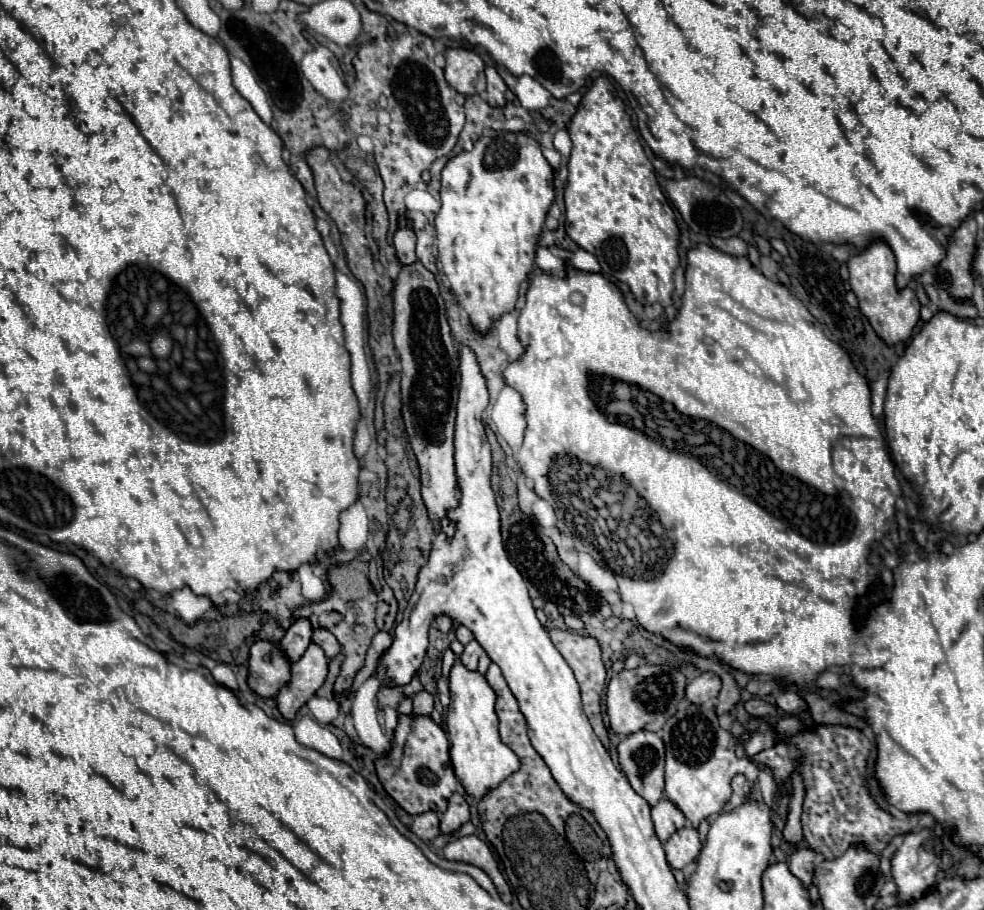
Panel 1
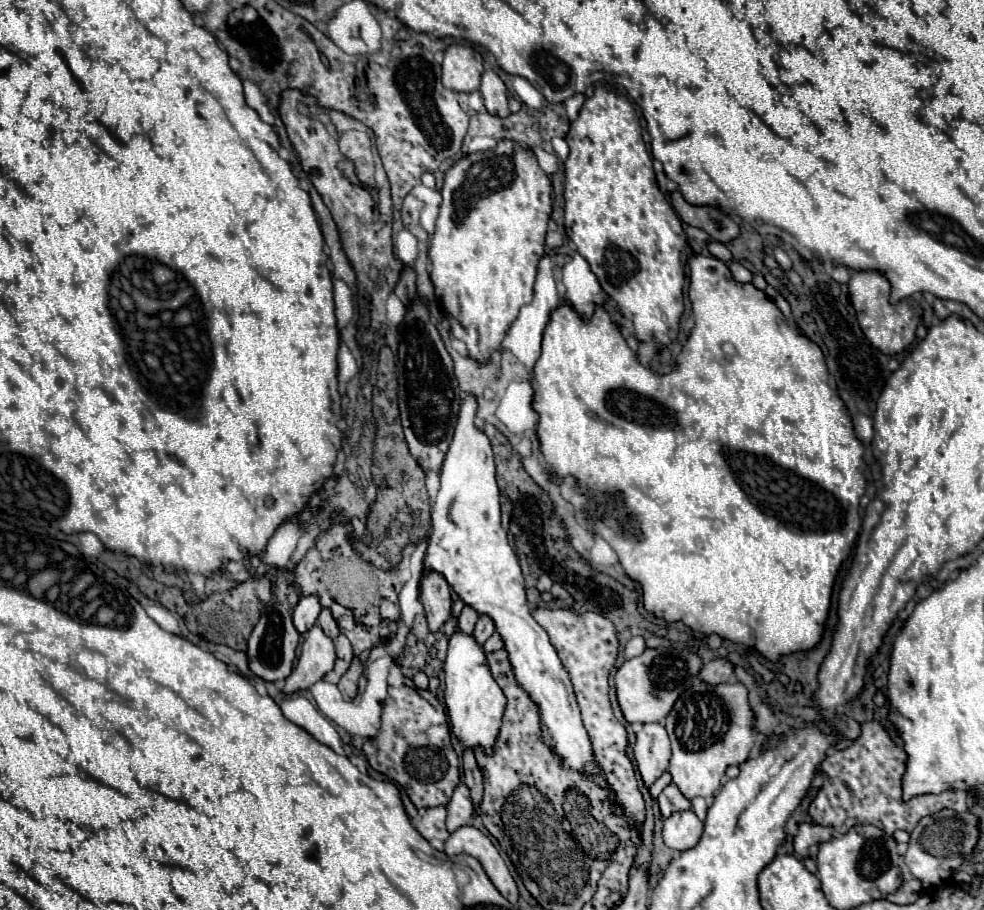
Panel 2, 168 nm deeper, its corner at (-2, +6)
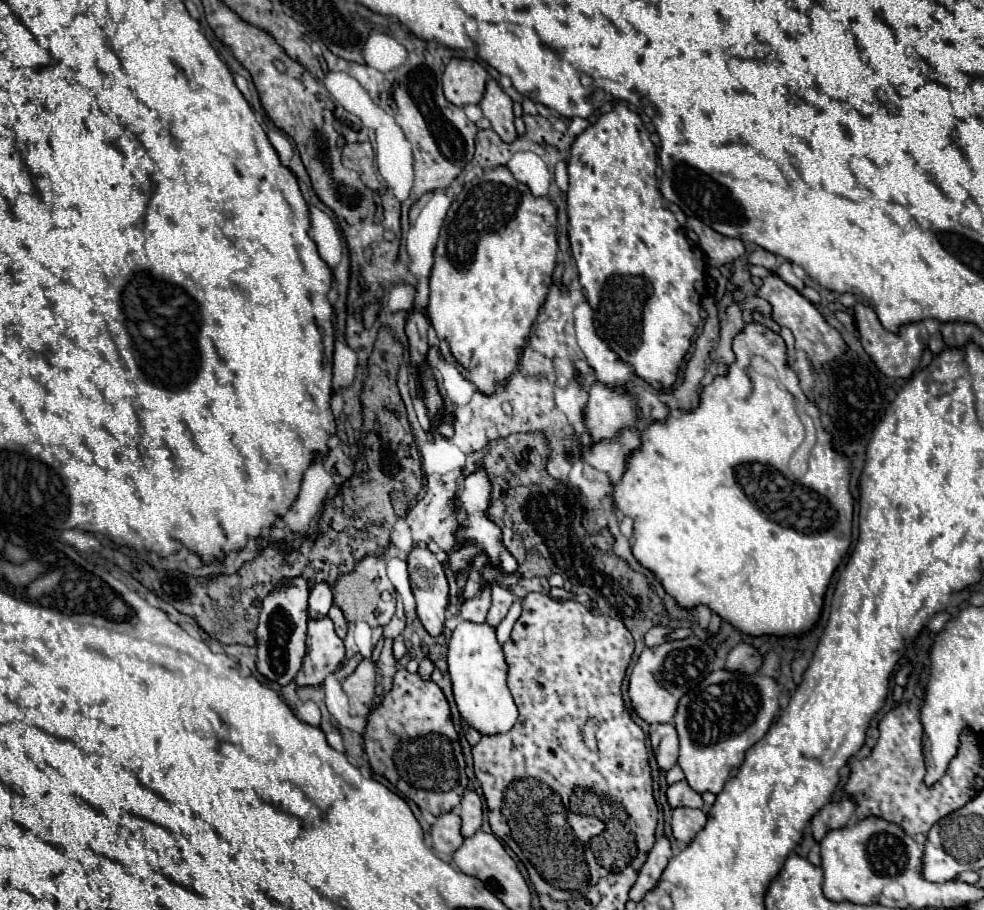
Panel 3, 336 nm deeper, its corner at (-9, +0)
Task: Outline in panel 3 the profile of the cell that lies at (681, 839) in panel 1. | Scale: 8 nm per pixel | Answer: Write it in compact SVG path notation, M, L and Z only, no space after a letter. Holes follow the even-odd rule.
M678 807L672 811L672 833L676 841L686 847L698 831L704 829L704 823L708 821L706 813L702 809L690 809L690 807Z

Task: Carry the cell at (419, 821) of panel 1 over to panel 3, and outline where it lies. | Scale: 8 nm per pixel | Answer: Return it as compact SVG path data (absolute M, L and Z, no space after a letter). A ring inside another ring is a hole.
M444 813L436 817L436 823L432 825L432 849L436 853L452 855L460 845L464 837L460 835L460 817L456 813Z

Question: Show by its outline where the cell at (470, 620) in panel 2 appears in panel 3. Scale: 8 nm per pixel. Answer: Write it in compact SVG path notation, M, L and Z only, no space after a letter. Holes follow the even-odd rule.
M484 589L474 599L462 603L460 615L462 615L462 619L472 621L472 623L484 623L488 609L490 609L490 589Z

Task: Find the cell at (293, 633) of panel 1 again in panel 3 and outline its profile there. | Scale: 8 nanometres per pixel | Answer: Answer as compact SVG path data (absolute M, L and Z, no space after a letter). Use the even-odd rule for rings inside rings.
M318 583L308 597L308 617L324 619L332 607L332 589L326 583Z

